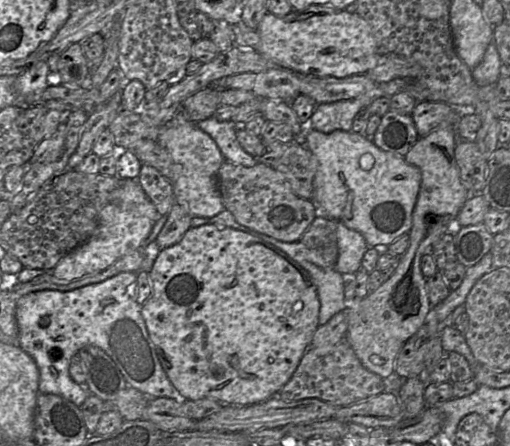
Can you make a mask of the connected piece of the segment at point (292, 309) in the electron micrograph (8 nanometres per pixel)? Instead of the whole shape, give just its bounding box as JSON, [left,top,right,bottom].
[141,224,320,405]

